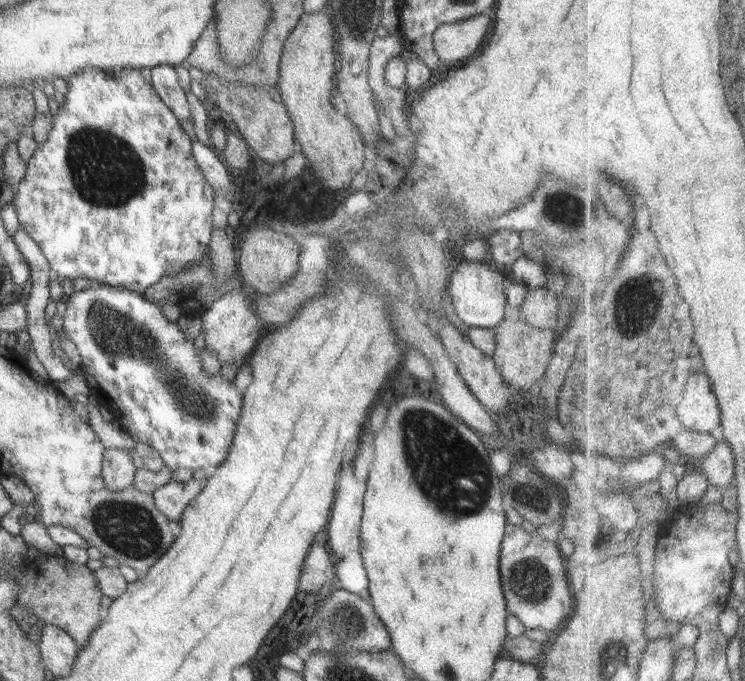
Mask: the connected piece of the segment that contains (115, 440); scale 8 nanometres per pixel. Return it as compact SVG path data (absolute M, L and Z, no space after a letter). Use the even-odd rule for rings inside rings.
M94 400L94 404L87 403L84 407L89 412L89 425L92 430L101 439L106 449L120 448L124 450L131 450L135 448L136 441L128 434L120 424L117 422L106 422L100 415L99 401Z

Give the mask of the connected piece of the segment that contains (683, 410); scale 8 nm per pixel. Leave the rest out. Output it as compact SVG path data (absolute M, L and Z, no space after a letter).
M702 367L698 368L687 386L684 402L679 408L685 428L719 433L723 426L723 412L710 373Z

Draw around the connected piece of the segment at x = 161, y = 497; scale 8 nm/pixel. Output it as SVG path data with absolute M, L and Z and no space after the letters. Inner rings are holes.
M194 477L186 483L173 479L163 484L153 493L155 505L172 522L179 521L185 508L199 496L204 488L203 479Z

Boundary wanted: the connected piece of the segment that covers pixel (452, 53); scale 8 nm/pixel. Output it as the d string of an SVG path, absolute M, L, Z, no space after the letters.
M473 16L452 24L442 24L433 32L433 49L439 60L457 67L472 58L484 44L493 16Z

